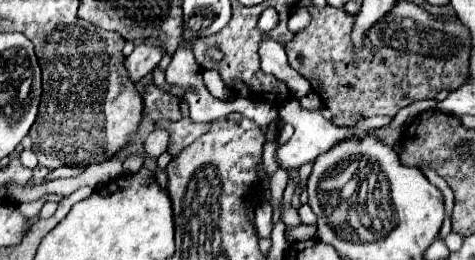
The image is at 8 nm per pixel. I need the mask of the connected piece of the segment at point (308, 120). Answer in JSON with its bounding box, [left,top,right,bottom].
[276,98,350,170]

